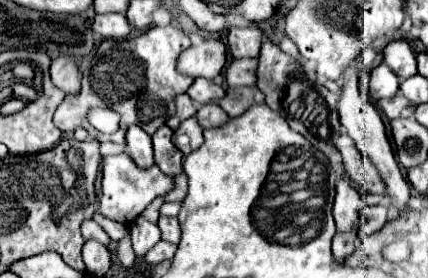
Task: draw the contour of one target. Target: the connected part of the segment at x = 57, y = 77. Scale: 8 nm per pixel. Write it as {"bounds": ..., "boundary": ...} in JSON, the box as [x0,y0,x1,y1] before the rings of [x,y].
{"bounds":[51,56,81,94],"boundary":[[[59,56],[51,64],[51,82],[63,90],[65,94],[79,94],[81,82],[79,82],[79,70],[73,58]]]}

